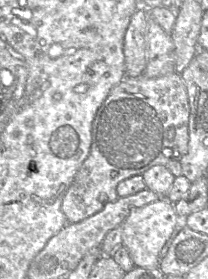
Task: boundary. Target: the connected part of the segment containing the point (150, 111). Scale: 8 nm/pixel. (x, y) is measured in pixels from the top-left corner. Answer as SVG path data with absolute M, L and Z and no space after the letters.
M178 73L158 78L126 76L114 86L94 118L90 153L63 197L62 211L68 223L80 222L101 211L106 204L116 201L119 198L117 186L121 181L137 174L143 175L152 166L167 166L172 159L180 160L188 150L189 114L187 90Z

